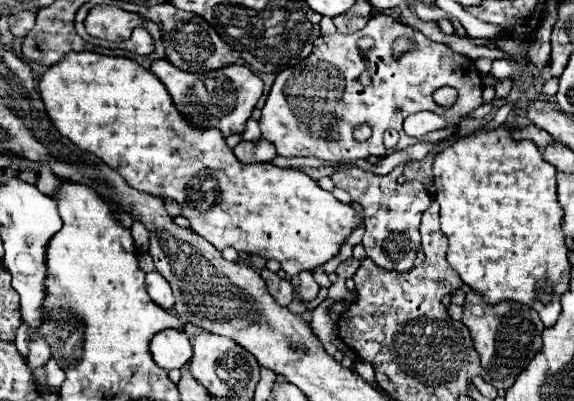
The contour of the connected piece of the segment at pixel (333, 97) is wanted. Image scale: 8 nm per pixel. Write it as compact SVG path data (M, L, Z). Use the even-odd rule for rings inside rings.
M372 16L368 24L354 34L330 34L328 40L324 36L314 40L312 54L296 66L282 70L262 108L262 118L258 122L260 132L266 140L270 140L280 156L314 156L324 162L344 164L352 160L374 156L388 156L392 150L384 148L382 134L388 128L398 128L400 142L396 150L402 150L416 142L442 142L450 140L458 128L458 124L468 118L482 104L482 76L468 60L468 68L456 64L456 54L440 42L432 42L418 30L394 20L392 16ZM398 36L406 36L412 40L414 48L404 52L402 58L396 58L392 48ZM360 38L372 38L374 48L362 56L358 52ZM362 72L370 74L370 84L358 84L358 76ZM440 86L458 88L458 100L454 106L444 108L438 106L432 98L434 90ZM400 108L396 114L394 110ZM420 110L432 110L440 114L450 126L444 130L430 132L422 138L410 138L402 130L402 122L406 116L416 114ZM368 124L372 128L372 136L366 142L354 140L354 128Z

